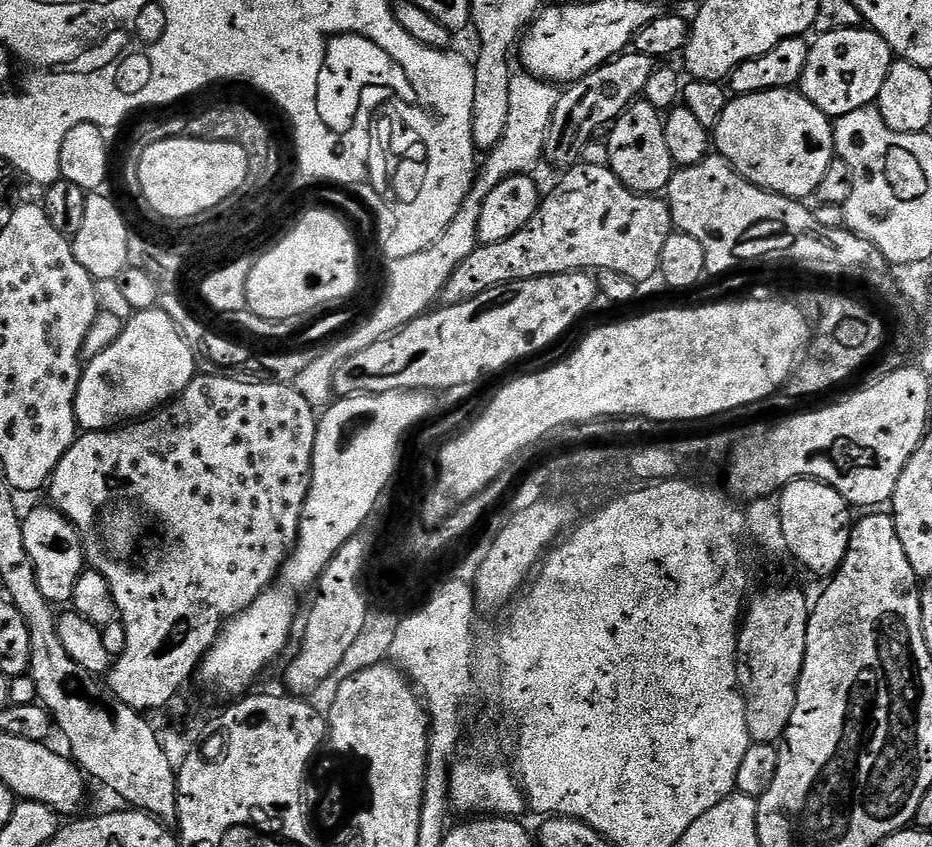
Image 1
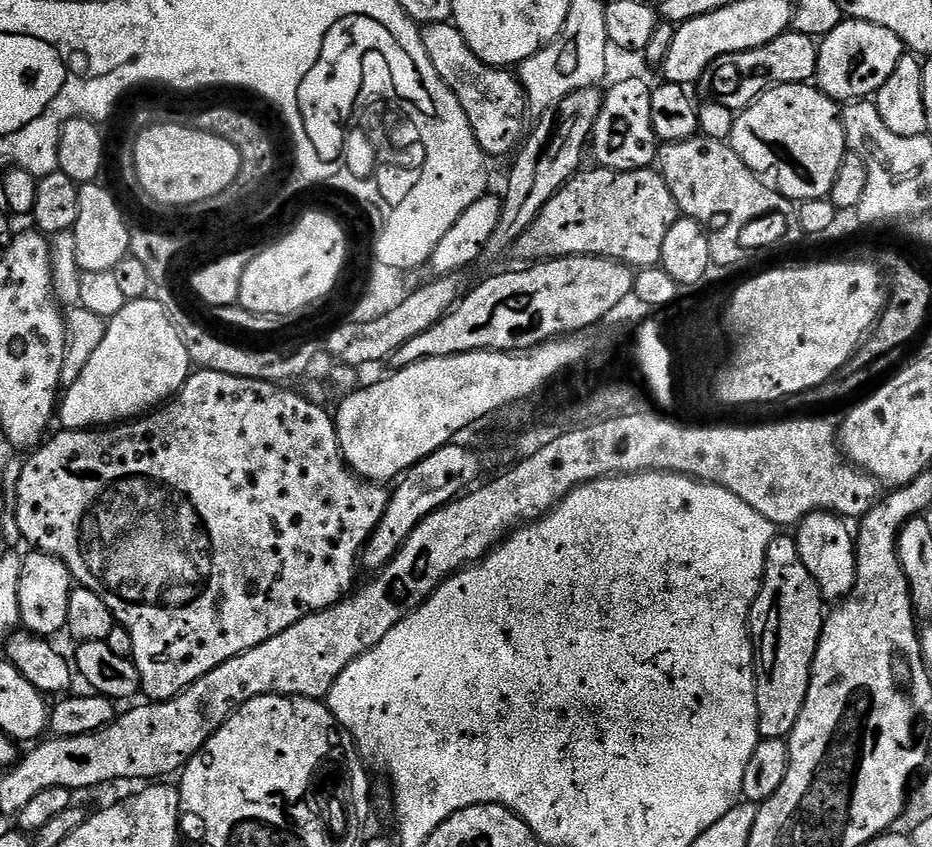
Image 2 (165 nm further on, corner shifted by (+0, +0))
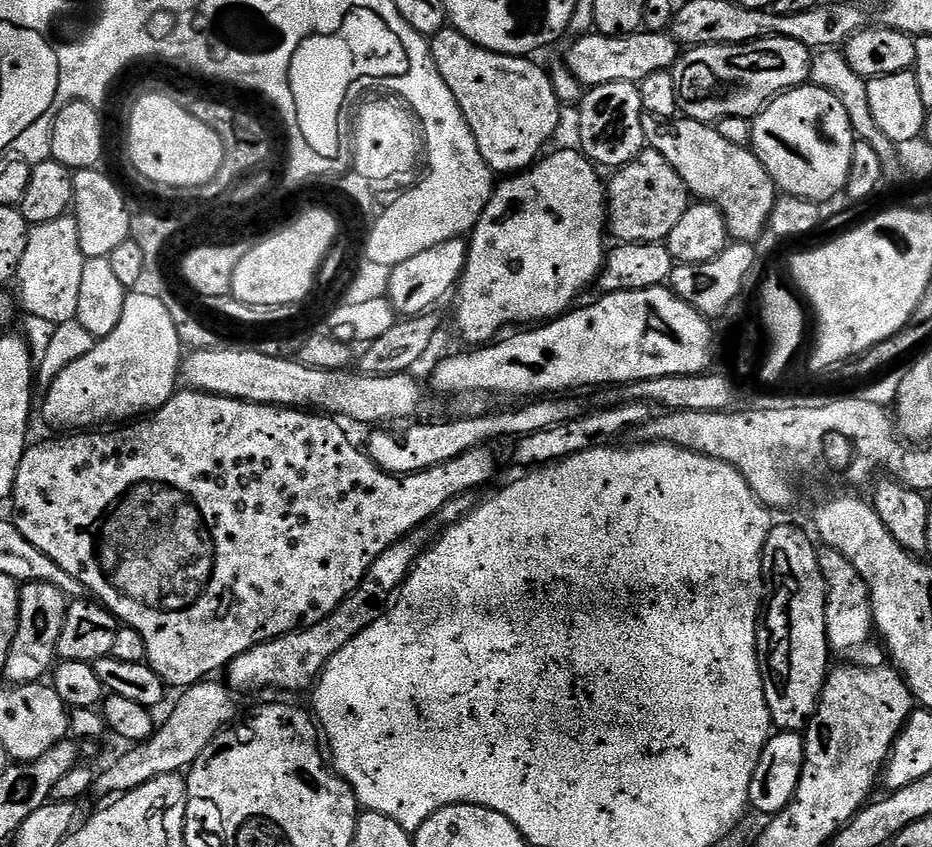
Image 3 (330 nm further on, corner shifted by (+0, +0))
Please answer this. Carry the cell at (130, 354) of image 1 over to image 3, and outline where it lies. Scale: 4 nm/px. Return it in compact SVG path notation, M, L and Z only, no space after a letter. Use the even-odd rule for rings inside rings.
M142 290L129 291L122 306L122 318L118 326L114 326L114 334L97 339L90 354L86 354L86 358L78 358L78 362L70 362L70 366L66 366L66 370L62 370L62 374L58 374L43 393L44 420L52 428L64 428L60 430L92 430L107 425L104 424L107 420L128 422L143 417L176 395L176 380L178 384L181 372L182 345L178 330L174 330L174 321L170 319L170 310L166 310L158 298L150 298L150 294Z

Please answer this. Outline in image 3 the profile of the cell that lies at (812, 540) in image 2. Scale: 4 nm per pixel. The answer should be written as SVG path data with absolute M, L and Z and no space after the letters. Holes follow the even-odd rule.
M824 546L818 552L820 558L820 577L826 582L826 590L828 597L826 598L826 634L828 635L828 647L833 653L836 652L840 656L845 656L845 661L859 662L863 667L874 668L881 663L880 652L882 656L882 648L879 643L871 644L868 639L874 636L874 621L872 618L872 600L868 596L868 587L862 578L862 574L858 574L858 570L854 570L854 566L850 562L846 562L846 558L842 558L842 554L838 554L838 550Z

